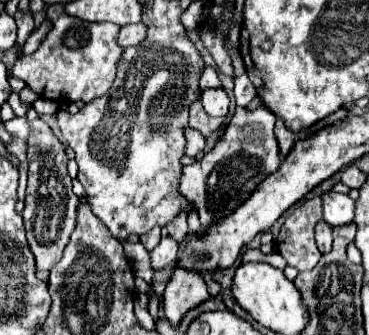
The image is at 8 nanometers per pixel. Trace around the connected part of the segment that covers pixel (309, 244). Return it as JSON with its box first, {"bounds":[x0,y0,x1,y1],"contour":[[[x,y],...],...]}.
{"bounds":[276,196,322,270],"contour":[[[314,196],[300,202],[294,212],[284,220],[276,248],[286,258],[288,266],[298,270],[312,270],[320,260],[320,250],[314,242],[314,226],[322,220],[322,198]]]}

